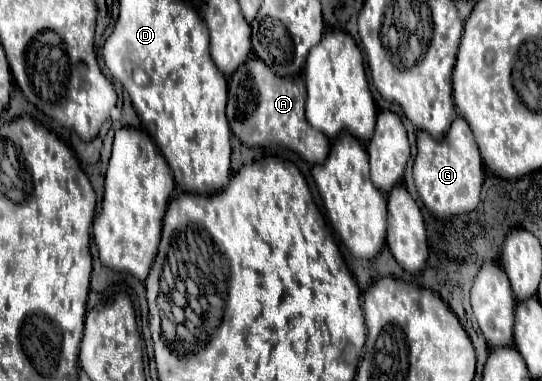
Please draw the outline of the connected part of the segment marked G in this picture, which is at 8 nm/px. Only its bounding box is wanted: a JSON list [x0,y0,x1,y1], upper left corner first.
[414,116,484,218]

